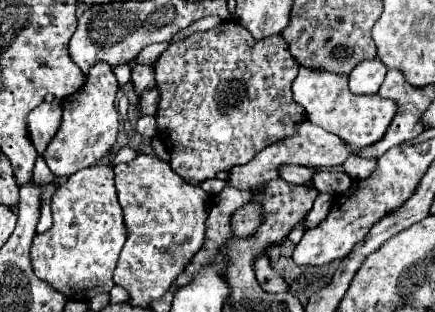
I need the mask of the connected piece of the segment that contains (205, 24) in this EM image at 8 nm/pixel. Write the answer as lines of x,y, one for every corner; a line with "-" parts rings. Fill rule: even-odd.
209,16
194,22
188,28
181,31
189,31
189,36
190,36
195,32
211,30
221,22
222,22
222,19
220,17

